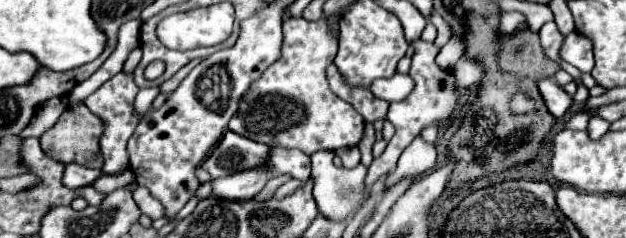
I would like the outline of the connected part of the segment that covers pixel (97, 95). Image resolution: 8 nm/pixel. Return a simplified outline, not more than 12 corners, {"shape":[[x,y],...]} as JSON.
{"shape":[[120,72],[84,100],[104,120],[102,174],[128,168],[140,88]]}

